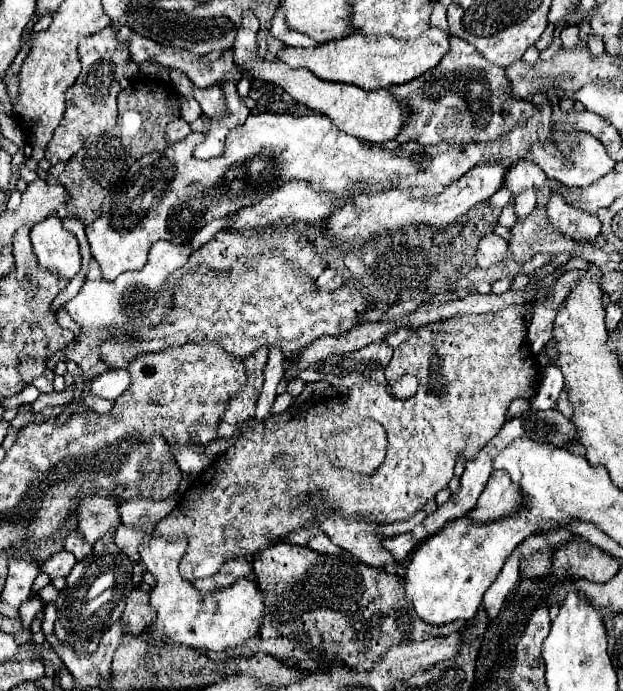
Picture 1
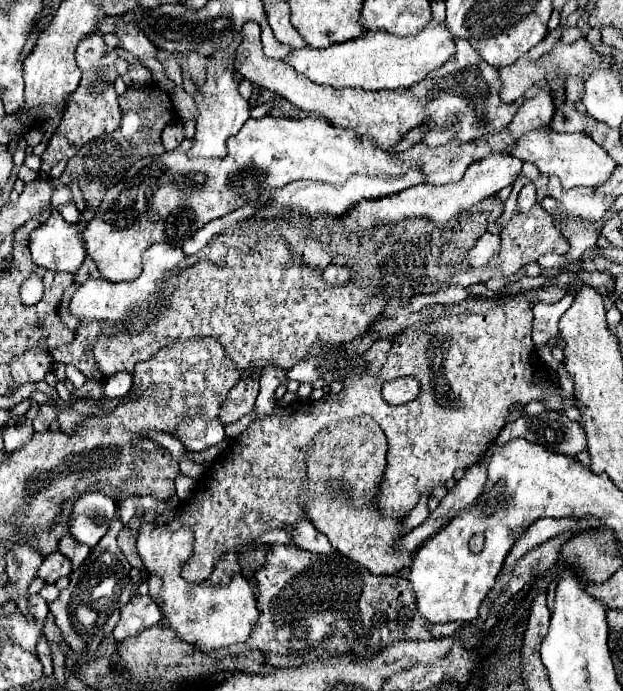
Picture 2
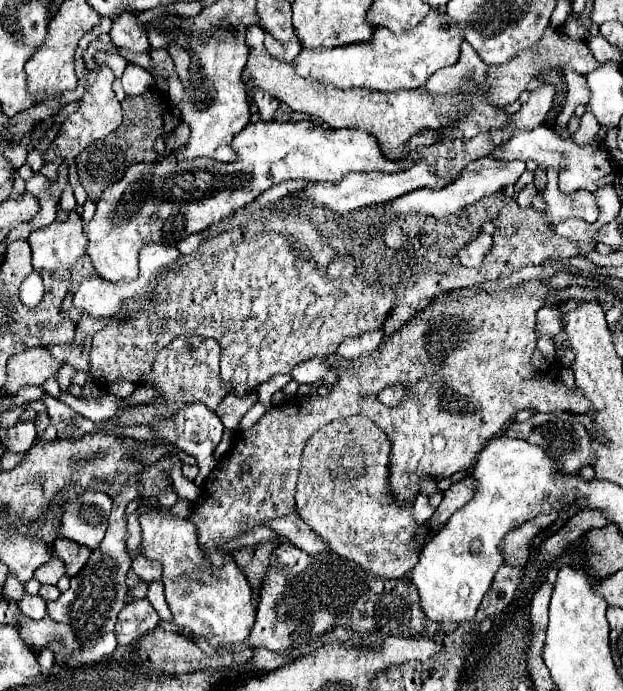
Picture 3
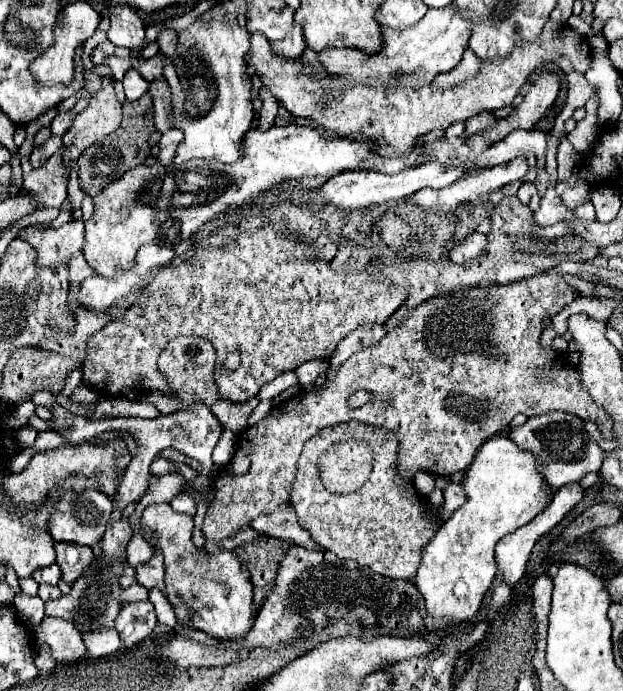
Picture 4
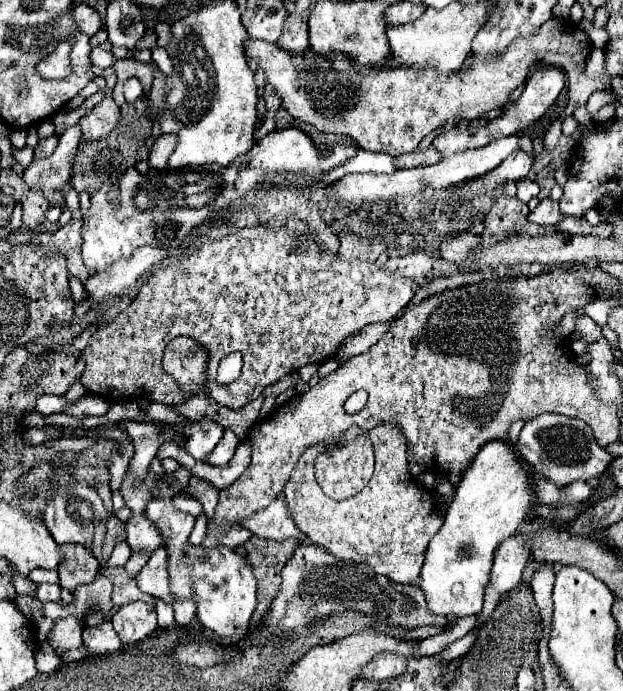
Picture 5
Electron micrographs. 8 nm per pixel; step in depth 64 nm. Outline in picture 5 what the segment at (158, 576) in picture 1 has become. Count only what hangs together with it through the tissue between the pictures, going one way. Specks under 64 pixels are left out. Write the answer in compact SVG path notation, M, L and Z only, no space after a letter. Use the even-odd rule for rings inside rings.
M172 498L150 500L146 506L146 518L164 538L164 548L168 552L170 592L178 598L190 598L196 602L196 620L204 630L230 640L240 640L246 636L252 612L256 610L256 578L246 560L226 546L216 546L212 550L192 546L188 536L194 528L194 516L176 510Z

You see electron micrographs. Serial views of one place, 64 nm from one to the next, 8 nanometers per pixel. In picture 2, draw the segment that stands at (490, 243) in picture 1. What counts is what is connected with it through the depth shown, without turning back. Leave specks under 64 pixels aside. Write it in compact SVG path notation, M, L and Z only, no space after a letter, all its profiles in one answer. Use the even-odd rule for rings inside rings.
M490 232L482 234L476 246L468 254L470 266L486 266L498 254L498 248L500 248L500 236Z

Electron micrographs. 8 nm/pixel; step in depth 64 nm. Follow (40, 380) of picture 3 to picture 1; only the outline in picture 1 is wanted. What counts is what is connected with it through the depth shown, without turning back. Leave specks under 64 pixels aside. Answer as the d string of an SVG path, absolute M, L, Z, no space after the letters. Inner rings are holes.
M26 358L26 360L18 366L18 370L20 370L20 376L22 376L24 382L32 382L36 376L44 374L44 370L46 370L46 360L42 360L42 358Z

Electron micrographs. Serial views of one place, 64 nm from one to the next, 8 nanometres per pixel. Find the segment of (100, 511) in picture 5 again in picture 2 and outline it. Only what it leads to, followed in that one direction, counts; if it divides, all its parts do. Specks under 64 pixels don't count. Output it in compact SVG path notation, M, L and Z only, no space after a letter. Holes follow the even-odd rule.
M100 492L82 494L70 516L70 534L86 546L96 546L96 542L106 534L110 518L116 514L116 502Z

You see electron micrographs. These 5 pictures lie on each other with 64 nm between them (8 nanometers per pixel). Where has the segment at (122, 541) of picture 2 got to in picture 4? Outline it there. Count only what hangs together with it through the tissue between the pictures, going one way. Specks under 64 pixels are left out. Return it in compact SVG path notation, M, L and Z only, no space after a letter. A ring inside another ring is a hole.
M154 552L154 558L150 558L148 562L136 566L136 578L142 586L150 588L160 588L162 592L166 592L164 586L164 560L160 552Z

